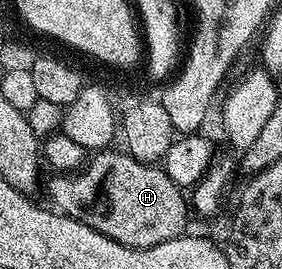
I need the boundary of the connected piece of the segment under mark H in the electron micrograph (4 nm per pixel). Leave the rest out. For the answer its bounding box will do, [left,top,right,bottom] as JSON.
[47,150,189,248]

